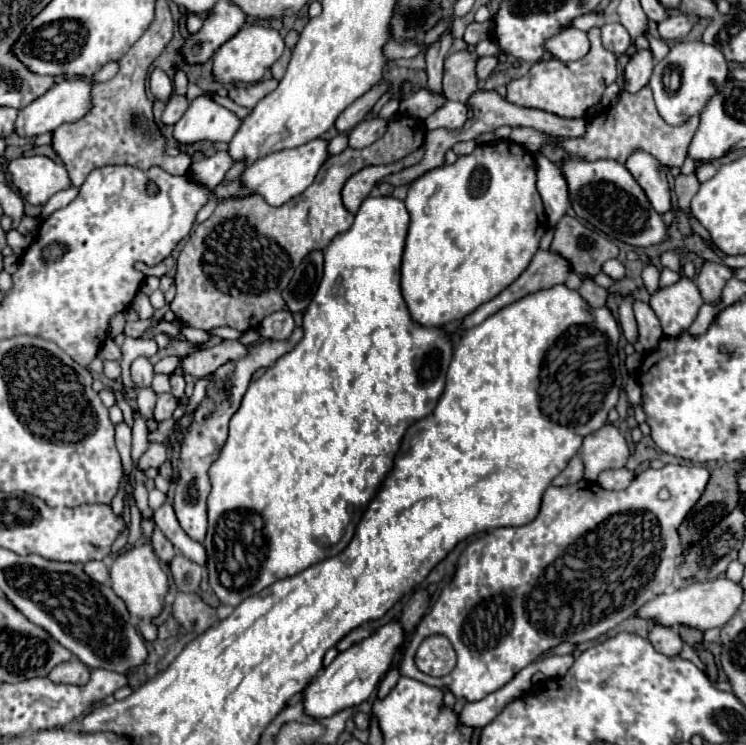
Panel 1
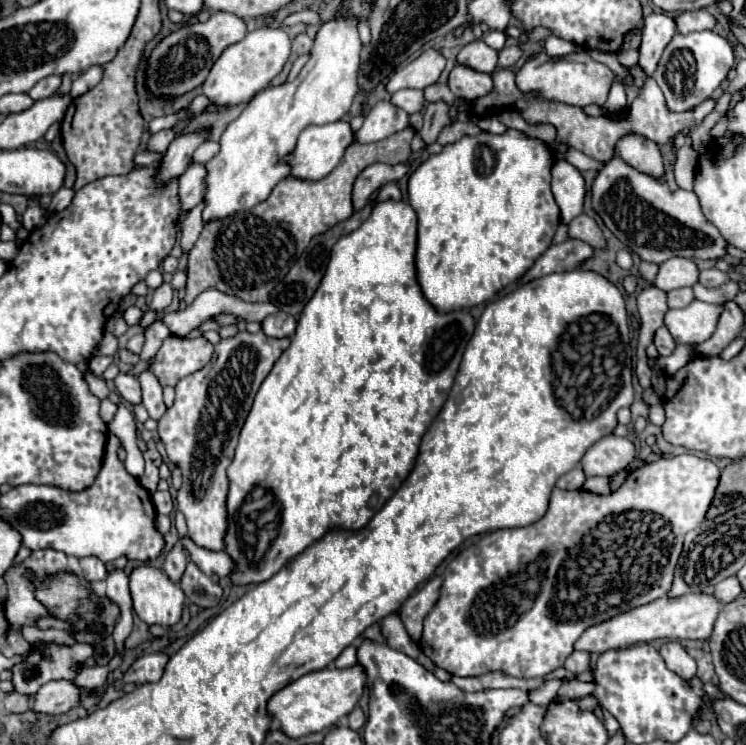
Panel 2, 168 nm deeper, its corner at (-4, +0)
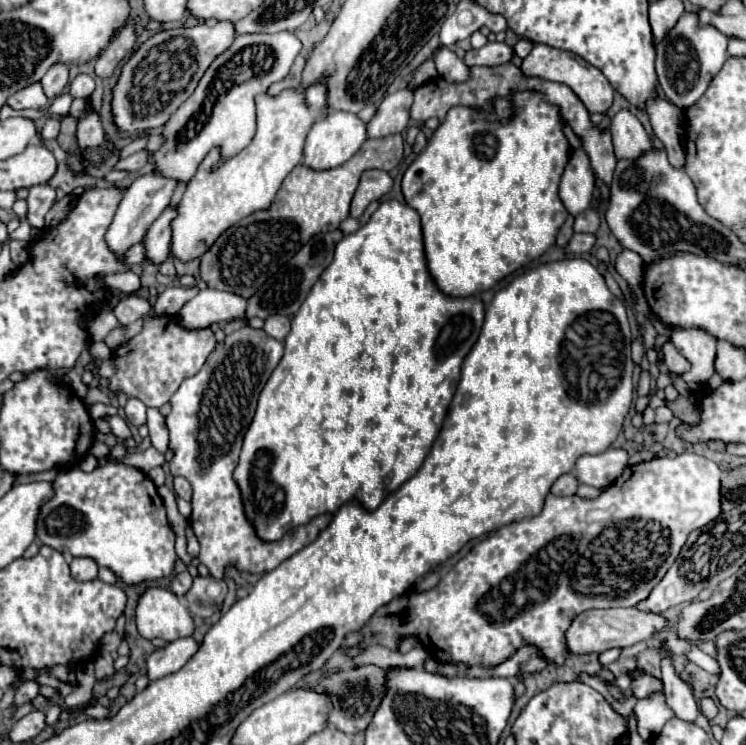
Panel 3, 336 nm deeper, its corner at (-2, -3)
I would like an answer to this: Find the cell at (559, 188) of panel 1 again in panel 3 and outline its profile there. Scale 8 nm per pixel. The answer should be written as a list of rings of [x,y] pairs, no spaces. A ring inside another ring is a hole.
[[[583,148],[575,150],[559,184],[559,196],[569,214],[577,216],[589,208],[595,190],[595,172]]]

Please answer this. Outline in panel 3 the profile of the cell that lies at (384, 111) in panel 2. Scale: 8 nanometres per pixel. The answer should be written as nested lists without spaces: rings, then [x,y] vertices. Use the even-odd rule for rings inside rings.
[[[405,88],[405,90],[397,90],[395,94],[387,94],[381,102],[381,106],[377,108],[377,114],[371,118],[371,122],[367,124],[367,134],[369,138],[383,138],[389,134],[399,134],[409,126],[409,108],[413,104],[413,90]]]

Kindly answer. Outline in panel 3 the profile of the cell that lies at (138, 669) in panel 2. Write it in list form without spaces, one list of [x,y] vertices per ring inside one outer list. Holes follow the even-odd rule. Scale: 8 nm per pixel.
[[[193,636],[179,638],[167,644],[167,648],[155,650],[147,660],[149,680],[159,680],[167,674],[177,672],[197,650],[199,650],[199,642]]]

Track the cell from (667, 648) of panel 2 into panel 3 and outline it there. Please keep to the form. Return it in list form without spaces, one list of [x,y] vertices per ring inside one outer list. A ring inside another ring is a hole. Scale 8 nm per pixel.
[[[669,658],[663,660],[661,672],[663,672],[663,678],[661,678],[663,680],[663,692],[667,696],[669,708],[675,712],[675,718],[685,720],[685,722],[695,722],[695,718],[699,714],[699,706],[697,706],[697,700],[693,698],[691,684],[683,682],[677,676]]]

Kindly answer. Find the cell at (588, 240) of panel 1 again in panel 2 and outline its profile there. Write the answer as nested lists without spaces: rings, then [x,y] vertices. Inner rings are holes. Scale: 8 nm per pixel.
[[[579,215],[569,223],[569,237],[587,241],[593,249],[605,249],[607,241],[599,229],[599,225],[595,223],[595,219],[587,217],[587,215]]]

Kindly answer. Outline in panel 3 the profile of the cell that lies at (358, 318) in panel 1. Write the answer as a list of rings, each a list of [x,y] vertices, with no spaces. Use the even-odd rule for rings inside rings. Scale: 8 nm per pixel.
[[[385,200],[379,204],[379,208],[373,212],[373,216],[365,226],[361,226],[353,234],[343,236],[343,240],[335,246],[333,262],[319,276],[317,284],[313,284],[309,296],[305,298],[305,304],[301,304],[299,312],[291,320],[291,332],[285,338],[285,354],[259,394],[255,418],[245,434],[241,460],[239,460],[239,466],[235,468],[235,480],[243,494],[245,514],[255,524],[259,538],[269,542],[279,540],[291,528],[307,524],[311,518],[319,514],[337,512],[343,504],[351,500],[359,500],[367,510],[375,510],[385,496],[389,496],[405,480],[409,480],[423,464],[433,440],[441,430],[443,418],[449,410],[453,392],[457,388],[457,378],[461,376],[459,370],[461,370],[463,358],[469,354],[469,348],[473,348],[473,344],[477,342],[483,318],[485,318],[485,308],[479,298],[475,296],[451,298],[437,288],[435,280],[427,270],[427,260],[423,252],[421,218],[417,210],[413,210],[411,206],[397,200]]]

